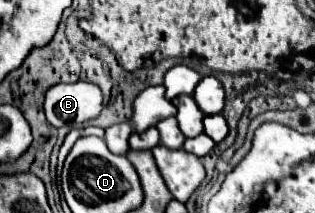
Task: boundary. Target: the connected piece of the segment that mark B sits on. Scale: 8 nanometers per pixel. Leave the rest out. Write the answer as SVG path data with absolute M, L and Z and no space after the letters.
M91 82L57 84L47 90L45 116L55 126L81 126L103 108L101 88Z

